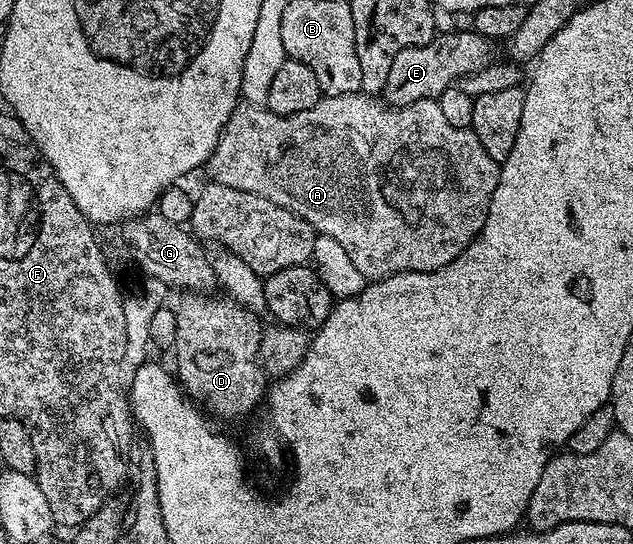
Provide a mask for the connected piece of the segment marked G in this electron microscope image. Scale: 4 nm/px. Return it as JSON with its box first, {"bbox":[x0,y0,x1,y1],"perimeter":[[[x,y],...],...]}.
{"bbox":[122,212,219,292],"perimeter":[[[147,212],[129,219],[122,228],[122,238],[126,241],[131,256],[138,261],[139,268],[147,274],[145,276],[147,279],[161,282],[166,288],[175,286],[178,292],[210,292],[219,285],[210,258],[202,255],[203,243],[185,225],[177,226],[172,224],[172,220],[164,220],[164,216],[160,216],[156,212]]]}

